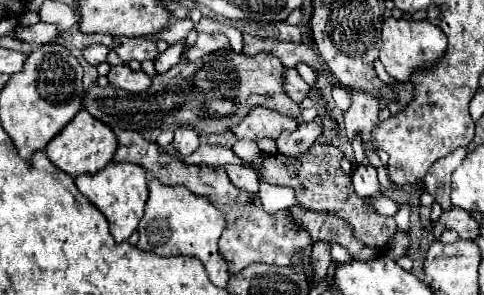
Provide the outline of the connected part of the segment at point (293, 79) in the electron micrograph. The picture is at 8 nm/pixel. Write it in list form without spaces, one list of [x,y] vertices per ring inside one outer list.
[[[286,69],[284,87],[286,87],[288,95],[290,95],[296,103],[302,103],[302,101],[304,101],[304,97],[310,93],[308,83],[298,75],[298,71],[296,71],[296,69]]]

